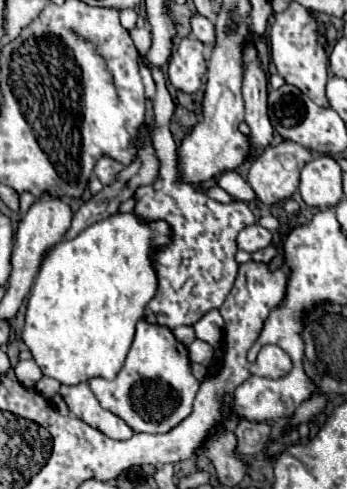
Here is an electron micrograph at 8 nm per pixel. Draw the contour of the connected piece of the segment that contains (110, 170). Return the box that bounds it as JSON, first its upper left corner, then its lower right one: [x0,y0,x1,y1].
[95,157,123,185]

